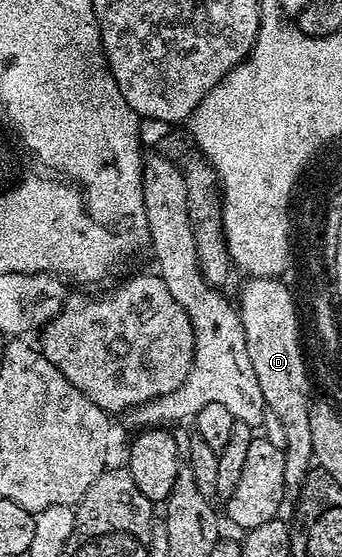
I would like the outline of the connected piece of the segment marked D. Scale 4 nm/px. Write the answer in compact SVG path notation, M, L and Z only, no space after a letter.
M249 277L247 281L238 301L242 328L246 332L246 348L250 352L250 364L254 364L254 376L258 376L258 388L262 388L265 407L284 429L285 487L289 491L299 491L313 465L314 455L308 403L310 370L302 345L302 326L296 323L298 302L281 279Z

